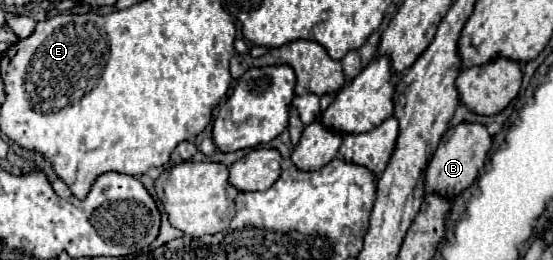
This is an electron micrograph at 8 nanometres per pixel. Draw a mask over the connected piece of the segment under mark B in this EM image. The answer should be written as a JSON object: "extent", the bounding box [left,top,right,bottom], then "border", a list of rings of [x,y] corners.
{"extent":[425,122,491,196],"border":[[[461,122],[457,126],[451,126],[441,142],[437,152],[431,158],[431,164],[427,168],[427,176],[425,176],[425,192],[439,192],[439,194],[449,194],[449,196],[457,196],[461,194],[465,188],[469,188],[473,184],[473,180],[477,178],[479,170],[483,168],[485,156],[491,148],[491,134],[487,132],[487,126],[483,124],[471,124],[471,122]]]}

